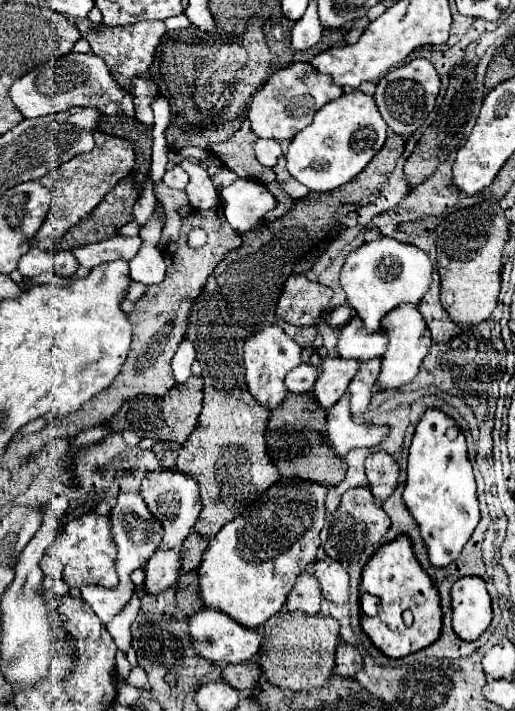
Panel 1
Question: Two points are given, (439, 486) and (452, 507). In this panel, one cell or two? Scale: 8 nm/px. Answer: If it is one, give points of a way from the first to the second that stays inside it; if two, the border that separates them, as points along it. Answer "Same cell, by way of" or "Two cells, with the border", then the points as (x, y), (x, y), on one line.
Same cell, by way of (440, 501)

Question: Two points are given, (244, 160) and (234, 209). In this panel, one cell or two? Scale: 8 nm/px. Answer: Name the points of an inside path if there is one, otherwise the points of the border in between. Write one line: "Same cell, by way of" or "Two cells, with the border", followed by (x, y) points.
Two cells, with the border (238, 178), (249, 178), (259, 181), (259, 183), (262, 183), (269, 191), (275, 194), (277, 201)

